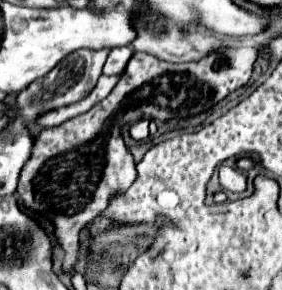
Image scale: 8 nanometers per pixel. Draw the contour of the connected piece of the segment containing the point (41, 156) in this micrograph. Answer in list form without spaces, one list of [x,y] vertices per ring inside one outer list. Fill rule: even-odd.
[[[227,48],[227,52],[215,52],[215,56],[207,56],[207,60],[199,60],[199,62],[191,62],[191,64],[187,64],[187,62],[185,64],[167,64],[151,54],[135,52],[127,64],[123,78],[119,80],[119,84],[111,90],[111,94],[105,100],[95,104],[89,112],[63,122],[61,126],[45,128],[45,130],[33,134],[31,156],[21,170],[17,198],[27,210],[31,210],[37,216],[47,218],[53,224],[57,244],[67,252],[65,270],[71,270],[75,264],[79,230],[85,224],[93,222],[93,218],[107,206],[109,196],[127,190],[129,184],[135,182],[135,178],[137,178],[137,164],[123,140],[123,126],[139,122],[141,118],[169,120],[169,118],[177,118],[177,116],[179,118],[195,116],[203,110],[209,110],[219,100],[223,100],[229,92],[233,92],[249,82],[255,60],[257,60],[257,48]]]

